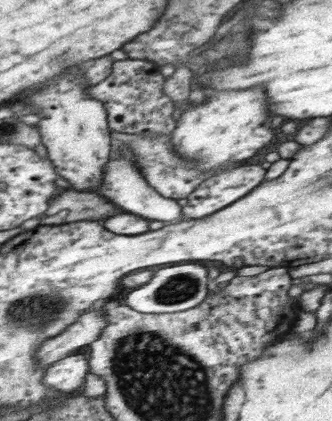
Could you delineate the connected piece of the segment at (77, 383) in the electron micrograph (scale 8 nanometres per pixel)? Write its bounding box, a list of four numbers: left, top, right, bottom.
[43,354,91,394]

